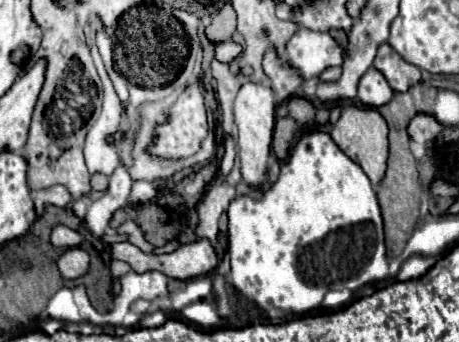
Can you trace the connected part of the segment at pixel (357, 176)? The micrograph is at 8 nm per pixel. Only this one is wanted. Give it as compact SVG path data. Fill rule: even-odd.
M305 130L289 158L281 164L279 178L261 198L237 196L227 208L231 284L259 308L305 314L319 308L329 290L357 290L369 282L385 280L389 272L381 210L363 168L353 162L323 130Z

